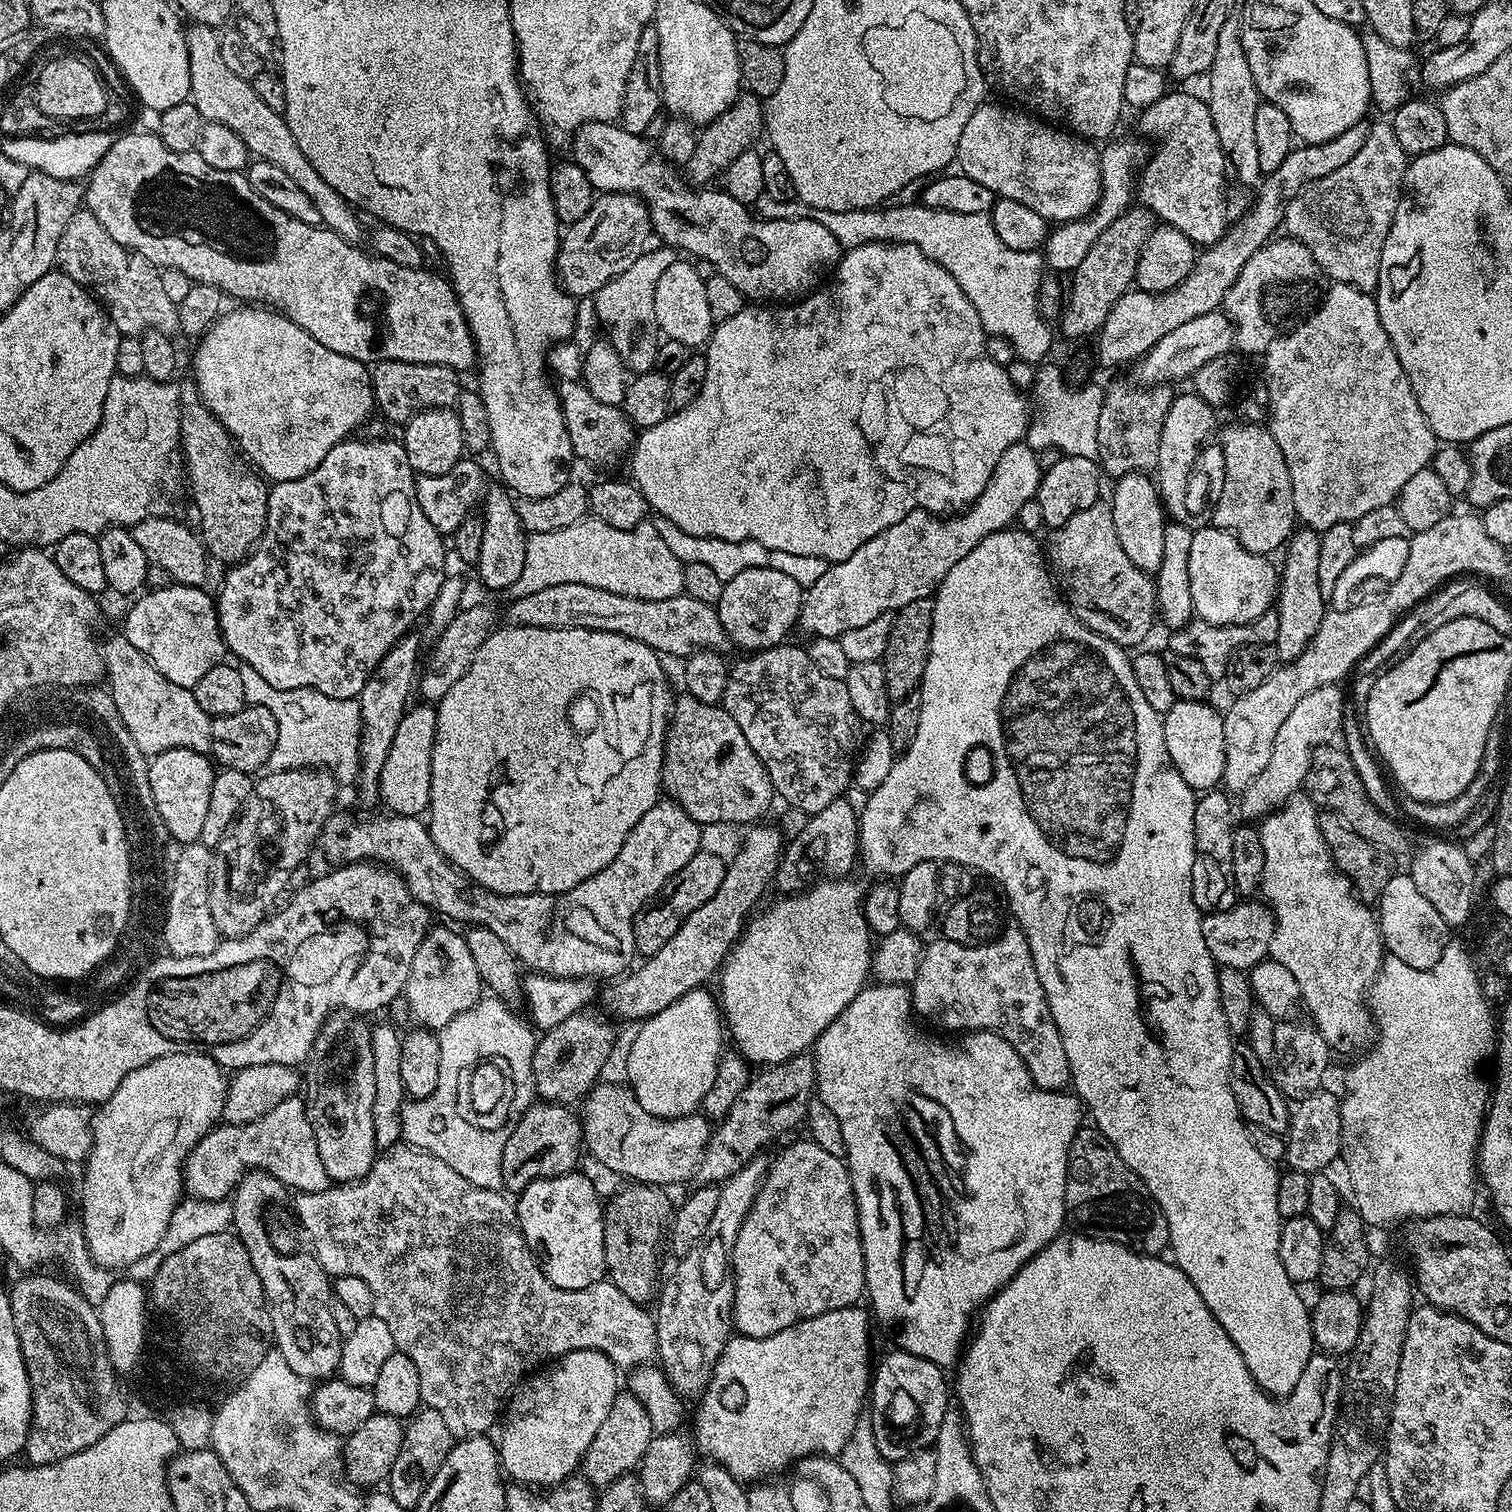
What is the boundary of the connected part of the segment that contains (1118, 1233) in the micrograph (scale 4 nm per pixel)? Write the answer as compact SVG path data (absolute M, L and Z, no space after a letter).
M1082 1126L1074 1134L1068 1151L1068 1173L1066 1174L1066 1198L1064 1207L1067 1215L1076 1219L1076 1224L1085 1236L1097 1236L1100 1240L1109 1240L1127 1248L1133 1248L1144 1256L1158 1256L1159 1251L1168 1242L1168 1223L1166 1214L1158 1206L1158 1202L1146 1190L1144 1183L1118 1158L1114 1146L1094 1126Z

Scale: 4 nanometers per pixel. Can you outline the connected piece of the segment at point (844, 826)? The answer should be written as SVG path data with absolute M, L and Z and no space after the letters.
M841 798L830 802L830 806L823 807L817 813L809 815L804 821L804 829L793 840L787 841L780 858L780 865L776 871L775 887L781 888L781 893L795 894L803 892L809 887L812 876L812 864L825 864L831 875L844 878L858 860L858 833L860 822L857 805L852 805L848 798Z

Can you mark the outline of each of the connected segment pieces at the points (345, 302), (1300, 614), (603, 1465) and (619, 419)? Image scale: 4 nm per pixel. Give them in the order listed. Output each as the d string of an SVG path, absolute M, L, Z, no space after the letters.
M155 131L128 132L125 136L117 135L106 151L105 157L88 173L84 184L84 204L87 211L102 222L106 234L114 238L123 248L135 252L137 256L146 258L157 268L173 268L182 270L187 278L197 284L209 284L220 289L221 293L233 296L236 302L255 302L260 306L271 306L275 311L285 315L294 321L310 338L322 342L326 350L334 350L334 354L342 354L346 358L360 360L369 366L377 364L379 360L397 360L398 362L414 362L415 364L441 364L447 368L464 374L467 368L475 369L478 361L476 359L476 343L472 332L468 329L468 323L464 317L464 311L460 305L460 299L456 297L456 291L452 289L451 283L443 275L435 276L428 272L427 267L411 268L410 266L398 266L398 262L390 262L384 256L377 256L371 251L356 248L351 240L344 240L336 232L325 228L320 224L307 224L298 222L298 218L290 218L286 210L278 210L278 206L270 206L266 198L261 198L254 186L250 186L247 175L244 172L231 172L230 170L214 170L206 158L202 158L199 151L175 152L166 147Z
M1304 526L1293 531L1283 549L1284 565L1278 568L1278 587L1274 611L1278 614L1278 638L1276 649L1281 661L1297 660L1311 640L1315 640L1320 624L1324 621L1326 598L1318 586L1318 550L1320 537L1313 529Z
M627 1390L617 1391L610 1414L606 1414L606 1422L598 1426L598 1434L590 1442L579 1471L583 1479L593 1488L603 1490L608 1488L620 1476L627 1476L633 1470L639 1469L640 1459L646 1454L646 1446L650 1446L654 1429L650 1422L650 1414L634 1394Z
M560 380L558 384L560 408L564 411L564 421L570 434L570 446L577 461L585 460L588 464L612 464L620 455L627 453L634 443L634 425L626 417L623 407L615 404L598 402L594 394L580 380Z

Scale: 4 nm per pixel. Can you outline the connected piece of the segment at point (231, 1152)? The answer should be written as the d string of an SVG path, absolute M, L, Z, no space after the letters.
M299 1095L288 1096L274 1110L262 1114L249 1124L226 1124L207 1132L194 1146L194 1150L184 1162L184 1186L189 1197L201 1202L208 1200L220 1200L229 1195L235 1189L236 1184L245 1172L259 1170L269 1172L278 1182L282 1182L285 1188L301 1192L321 1192L330 1187L330 1181L326 1174L326 1168L322 1166L322 1158L318 1158L318 1142L314 1138L314 1130L310 1118L306 1118L304 1101Z

